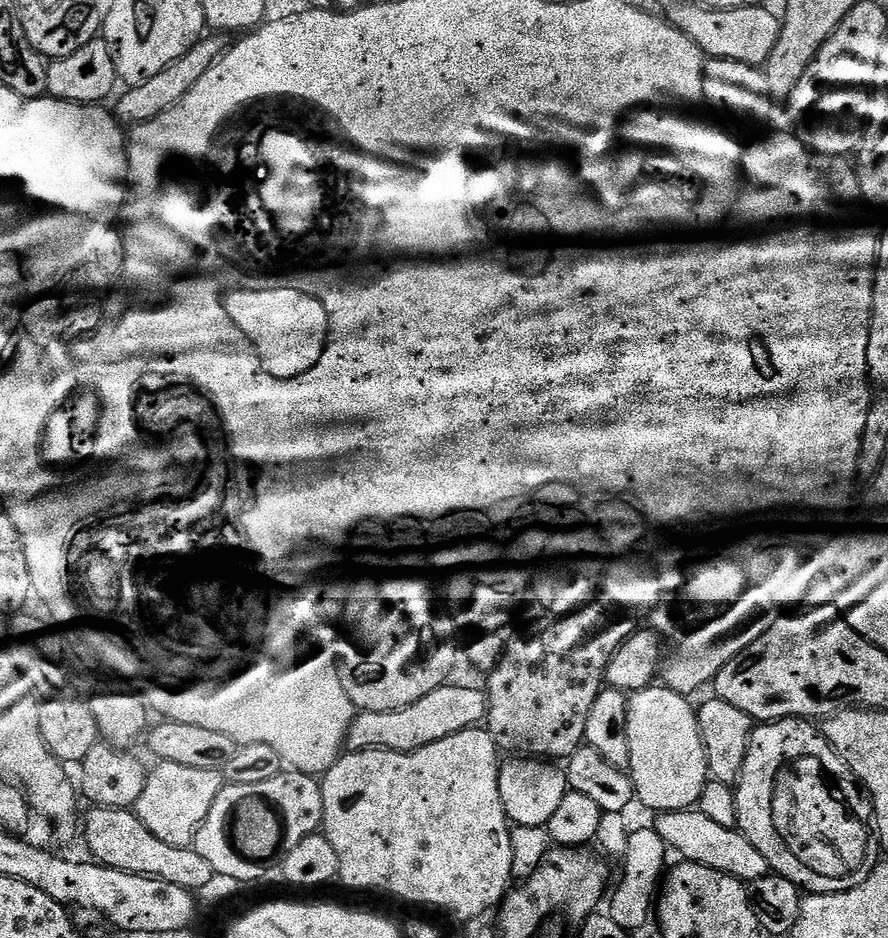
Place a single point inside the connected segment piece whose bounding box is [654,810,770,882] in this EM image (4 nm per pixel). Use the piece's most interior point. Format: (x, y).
(697, 839)

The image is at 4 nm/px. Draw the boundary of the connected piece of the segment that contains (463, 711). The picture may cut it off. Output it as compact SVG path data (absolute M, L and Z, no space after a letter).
M455 682L444 684L414 706L397 712L360 712L352 721L346 748L348 752L386 750L387 752L417 752L442 738L462 734L462 730L481 727L488 719L488 693L476 688L459 688Z

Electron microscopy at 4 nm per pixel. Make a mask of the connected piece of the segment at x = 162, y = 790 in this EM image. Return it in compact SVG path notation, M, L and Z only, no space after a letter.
M177 764L155 765L156 769L148 772L146 790L134 809L141 822L162 842L175 848L187 848L195 841L196 831L206 822L214 800L224 788L225 777L210 770L190 770L188 766Z

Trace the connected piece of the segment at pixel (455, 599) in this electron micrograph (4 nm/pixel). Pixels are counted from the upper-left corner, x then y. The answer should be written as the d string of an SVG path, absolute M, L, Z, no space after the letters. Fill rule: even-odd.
M477 566L471 570L460 570L448 584L448 608L455 627L473 628L476 634L496 634L512 620L512 615L530 596L530 580L516 568L492 568Z

